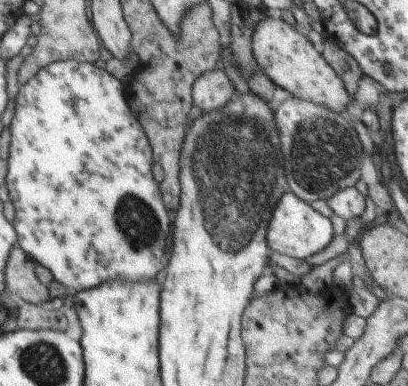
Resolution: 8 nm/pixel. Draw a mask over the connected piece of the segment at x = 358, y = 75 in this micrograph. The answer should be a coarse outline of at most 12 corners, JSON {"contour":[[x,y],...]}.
{"contour":[[326,37],[324,59],[340,75],[347,93],[353,95],[363,78],[352,56]]}

